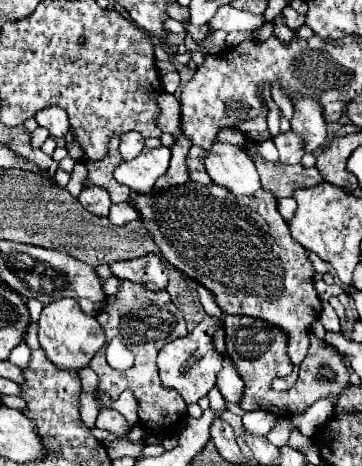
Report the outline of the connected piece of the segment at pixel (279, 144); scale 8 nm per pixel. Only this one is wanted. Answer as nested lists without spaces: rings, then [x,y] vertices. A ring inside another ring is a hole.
[[[288,130],[288,132],[280,132],[276,138],[274,138],[274,144],[280,152],[280,162],[286,162],[286,164],[298,164],[304,156],[304,144],[302,144],[302,136],[296,134],[294,130]]]

